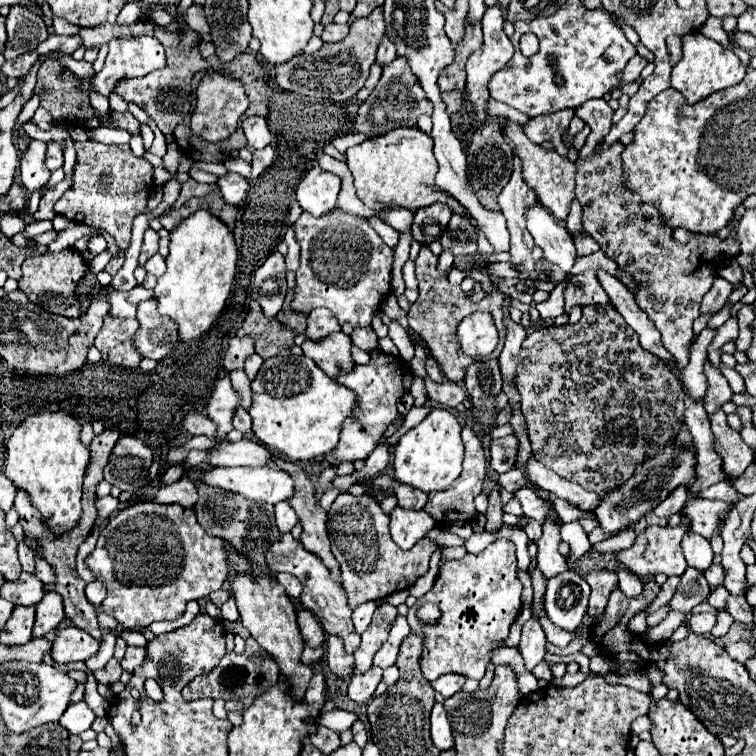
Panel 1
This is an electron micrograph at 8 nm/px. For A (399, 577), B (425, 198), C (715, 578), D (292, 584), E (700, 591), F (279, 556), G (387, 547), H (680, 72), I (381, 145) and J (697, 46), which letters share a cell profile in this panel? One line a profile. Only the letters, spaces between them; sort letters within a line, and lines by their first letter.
A G
B I
C
D
E
F
H J

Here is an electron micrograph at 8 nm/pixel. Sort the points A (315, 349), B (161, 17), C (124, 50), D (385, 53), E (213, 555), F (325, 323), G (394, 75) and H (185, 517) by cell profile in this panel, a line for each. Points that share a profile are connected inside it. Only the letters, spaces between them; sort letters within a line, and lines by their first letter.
A
B
C
D
E H
F
G

